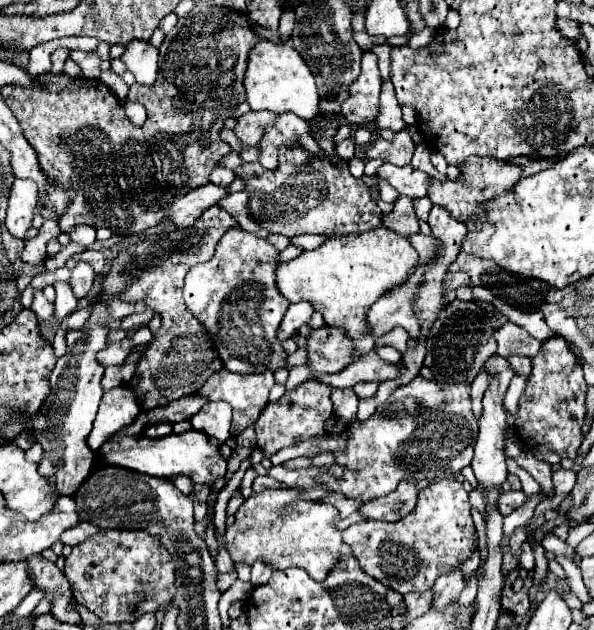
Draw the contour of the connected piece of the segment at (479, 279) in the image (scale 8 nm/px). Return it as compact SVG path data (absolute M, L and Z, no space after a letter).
M465 251L459 253L459 257L449 265L449 269L451 269L451 271L465 271L465 273L471 277L473 285L481 285L481 287L489 289L493 295L505 297L507 303L513 303L513 305L515 305L517 309L521 309L523 313L533 313L533 311L537 311L543 303L547 303L547 299L545 299L547 293L553 291L553 287L551 287L549 283L541 281L541 279L519 277L519 275L515 275L515 273L509 273L509 271L505 271L505 269L499 269L497 263L491 261L491 259L481 259L481 257L469 255L469 253L465 253Z

